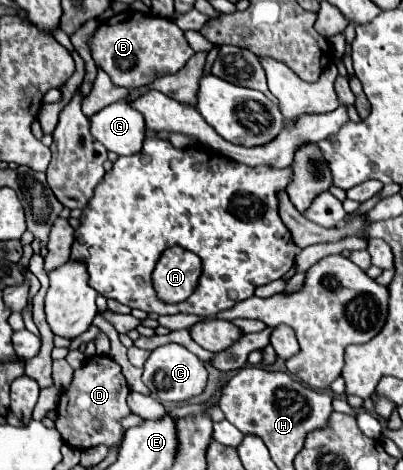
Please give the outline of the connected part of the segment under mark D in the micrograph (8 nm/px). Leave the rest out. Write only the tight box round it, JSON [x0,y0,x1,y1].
[57,356,131,450]

